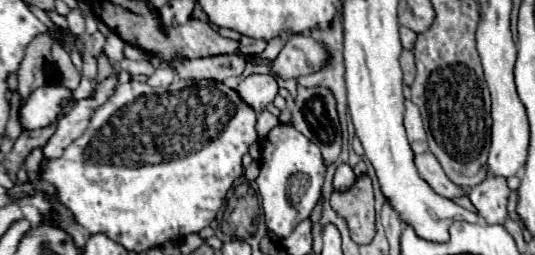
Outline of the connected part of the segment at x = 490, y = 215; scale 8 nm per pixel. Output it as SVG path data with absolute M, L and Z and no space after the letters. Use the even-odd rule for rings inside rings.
M484 179L480 185L468 191L472 205L476 207L478 215L486 223L504 223L508 217L506 201L510 189L506 187L506 179Z

